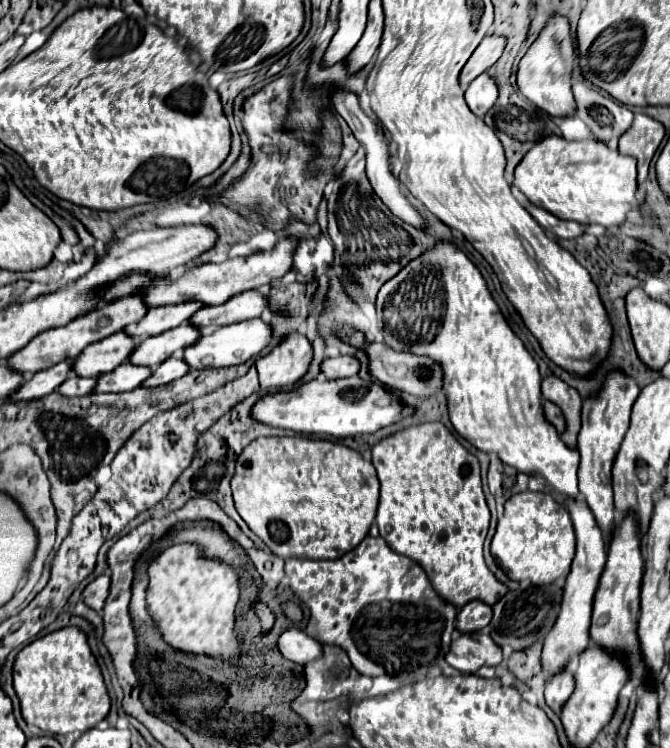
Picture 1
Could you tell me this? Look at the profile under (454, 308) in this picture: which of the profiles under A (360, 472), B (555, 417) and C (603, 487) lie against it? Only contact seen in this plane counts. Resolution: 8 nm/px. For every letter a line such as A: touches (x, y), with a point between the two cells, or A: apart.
A: apart
B: touches (547, 421)
C: touches (577, 473)

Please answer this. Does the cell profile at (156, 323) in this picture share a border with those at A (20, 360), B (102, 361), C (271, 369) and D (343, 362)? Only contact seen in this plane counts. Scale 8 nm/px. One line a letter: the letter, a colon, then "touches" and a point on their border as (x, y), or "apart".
A: touches (135, 321)
B: touches (129, 335)
C: apart
D: apart

